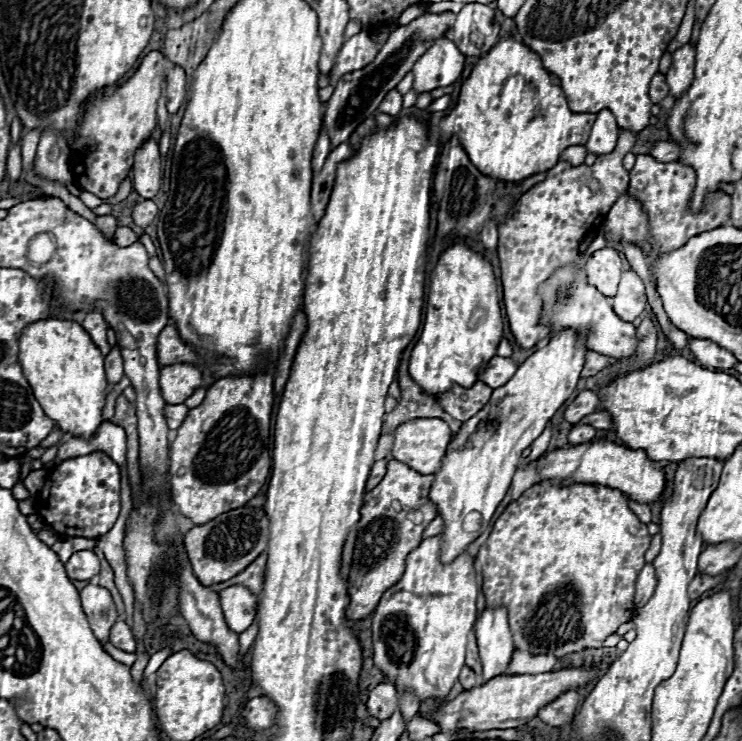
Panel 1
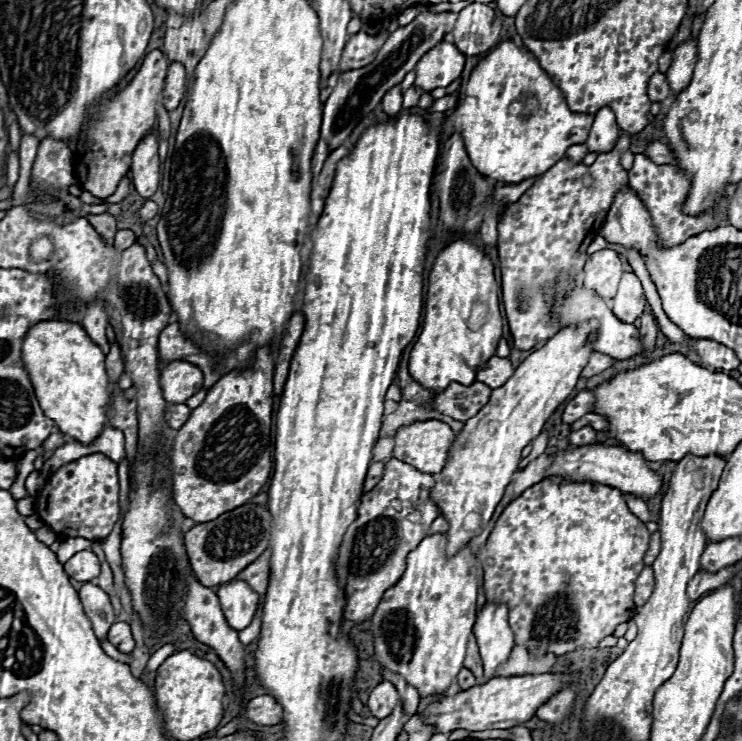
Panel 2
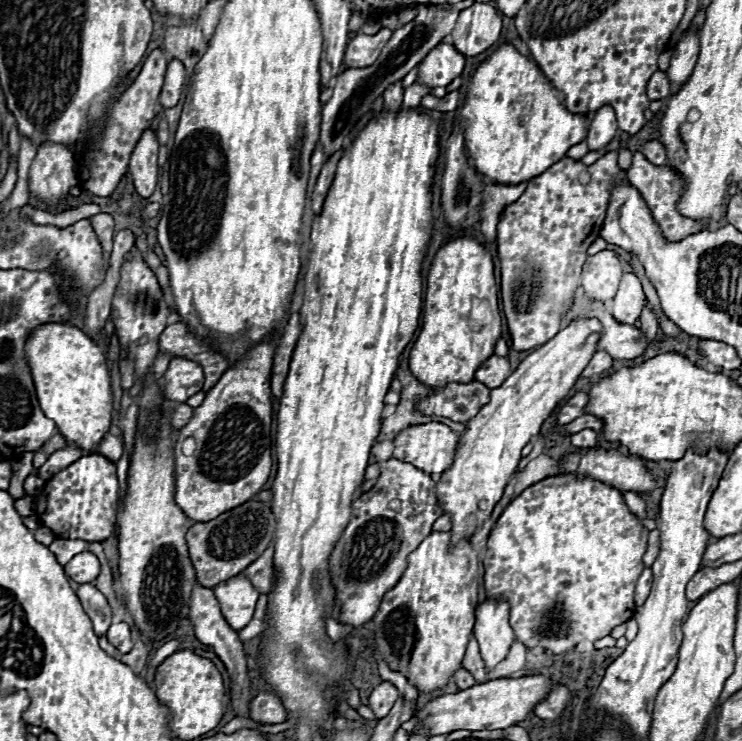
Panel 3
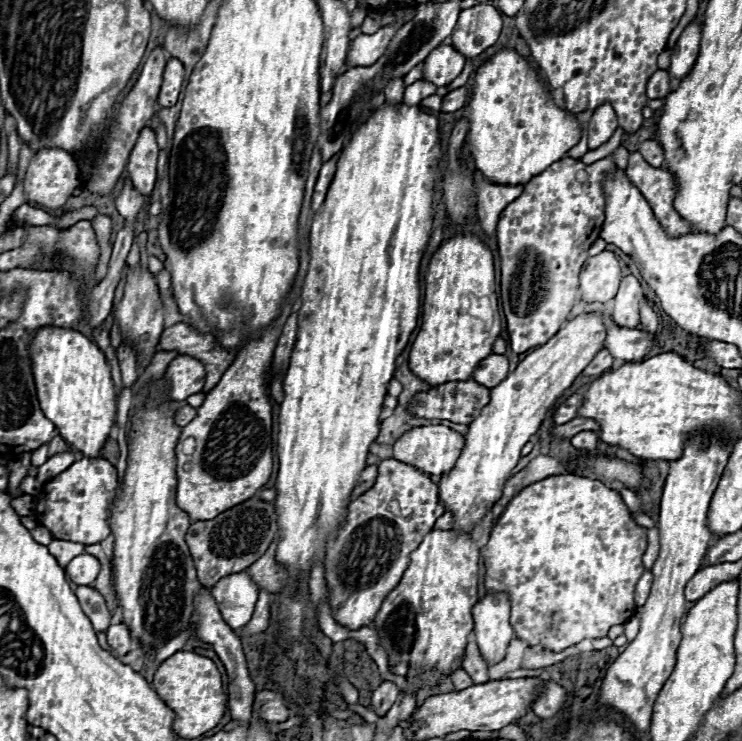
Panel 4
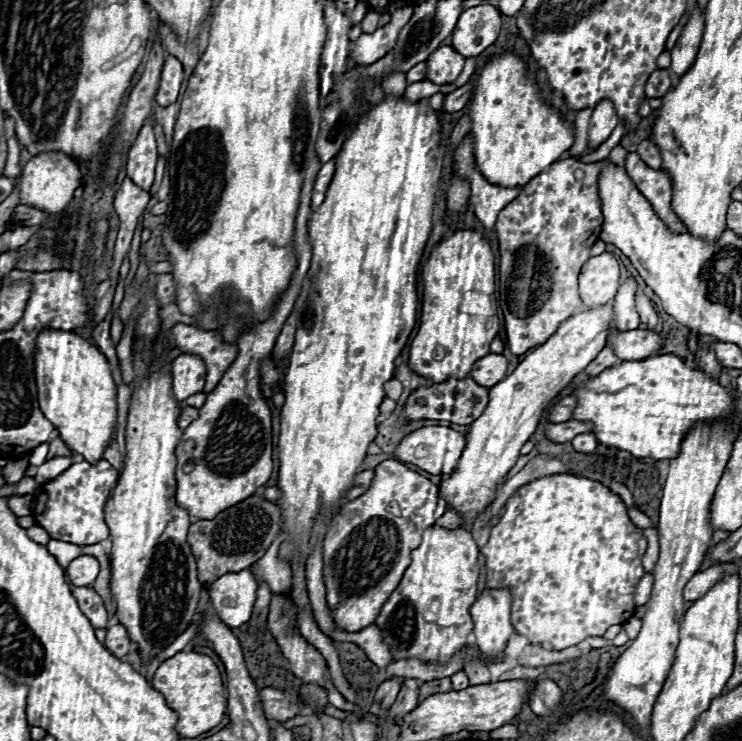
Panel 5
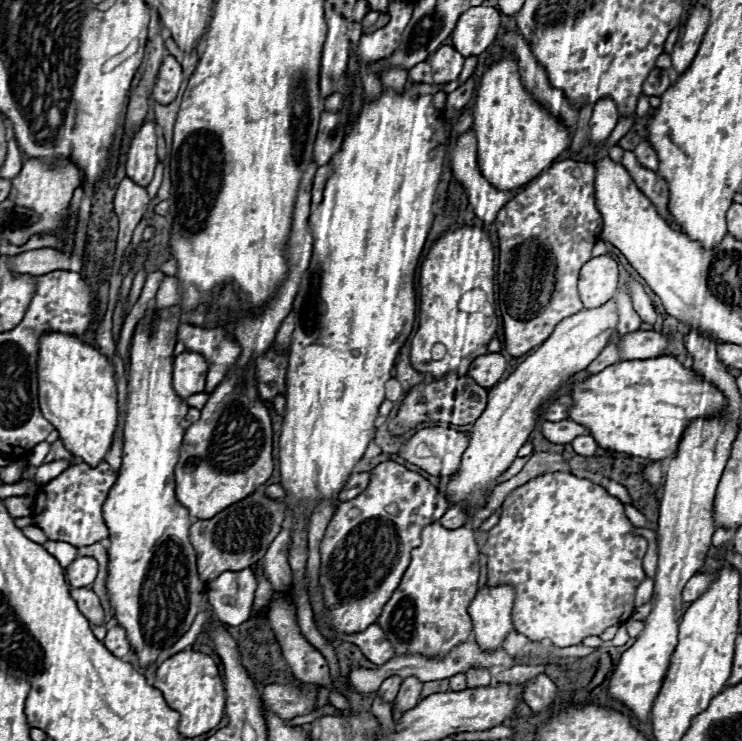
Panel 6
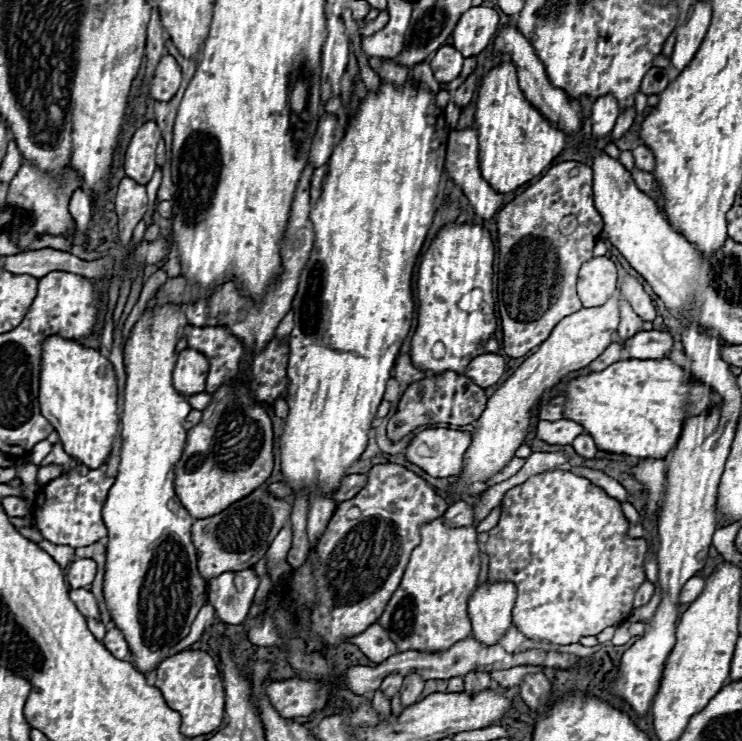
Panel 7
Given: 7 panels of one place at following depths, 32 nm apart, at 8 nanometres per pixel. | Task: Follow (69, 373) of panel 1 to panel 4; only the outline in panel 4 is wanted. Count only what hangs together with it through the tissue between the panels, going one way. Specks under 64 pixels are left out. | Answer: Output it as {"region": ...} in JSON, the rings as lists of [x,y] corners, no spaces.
{"region":[[[44,326],[44,330],[38,330],[28,352],[36,396],[46,418],[56,424],[60,436],[74,450],[82,452],[86,458],[100,456],[100,448],[104,446],[116,416],[114,384],[104,352],[100,352],[100,348],[82,332],[74,328],[64,330],[62,326]]]}

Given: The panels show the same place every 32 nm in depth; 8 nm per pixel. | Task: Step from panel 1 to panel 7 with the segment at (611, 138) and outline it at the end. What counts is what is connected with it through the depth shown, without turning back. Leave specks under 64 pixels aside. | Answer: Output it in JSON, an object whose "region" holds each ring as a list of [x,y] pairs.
{"region":[[[612,94],[600,96],[594,102],[592,116],[590,116],[594,142],[600,142],[600,140],[604,140],[604,138],[610,136],[610,132],[612,132],[618,116],[620,116],[620,108],[618,108],[618,102],[612,98]]]}

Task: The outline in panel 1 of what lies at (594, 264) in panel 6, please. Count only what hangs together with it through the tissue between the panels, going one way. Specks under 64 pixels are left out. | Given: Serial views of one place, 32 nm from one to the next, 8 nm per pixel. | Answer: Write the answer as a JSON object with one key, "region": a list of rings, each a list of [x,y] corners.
{"region":[[[602,248],[594,252],[588,258],[584,270],[588,276],[588,284],[596,286],[604,296],[612,298],[616,294],[622,274],[622,260],[614,248]]]}

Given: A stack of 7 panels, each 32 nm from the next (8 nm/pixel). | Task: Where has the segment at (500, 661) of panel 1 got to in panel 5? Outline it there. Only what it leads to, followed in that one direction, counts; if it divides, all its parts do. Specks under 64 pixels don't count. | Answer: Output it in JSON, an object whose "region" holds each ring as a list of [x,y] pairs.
{"region":[[[484,590],[470,608],[476,644],[486,658],[502,656],[508,638],[514,634],[510,604],[512,596],[508,590]]]}

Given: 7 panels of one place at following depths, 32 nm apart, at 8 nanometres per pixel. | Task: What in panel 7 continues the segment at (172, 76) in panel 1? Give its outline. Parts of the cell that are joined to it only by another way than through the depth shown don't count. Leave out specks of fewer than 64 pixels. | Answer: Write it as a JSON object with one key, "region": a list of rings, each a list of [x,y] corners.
{"region":[[[162,56],[150,86],[150,98],[158,102],[170,102],[178,92],[180,82],[182,82],[182,72],[178,62],[172,56]]]}

